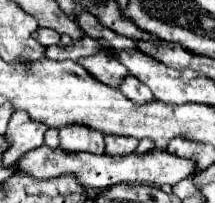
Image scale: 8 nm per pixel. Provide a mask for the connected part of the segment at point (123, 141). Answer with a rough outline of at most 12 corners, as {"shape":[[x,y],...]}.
{"shape":[[120,136],[106,138],[108,156],[124,156],[136,150],[138,142]]}

